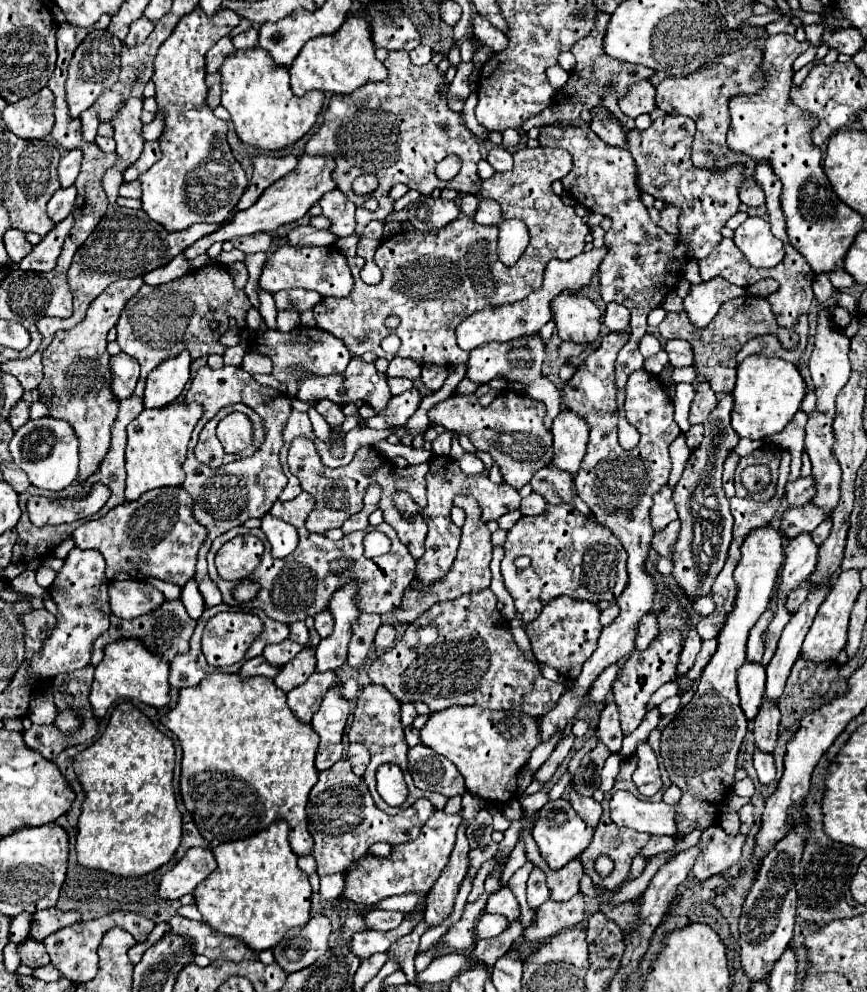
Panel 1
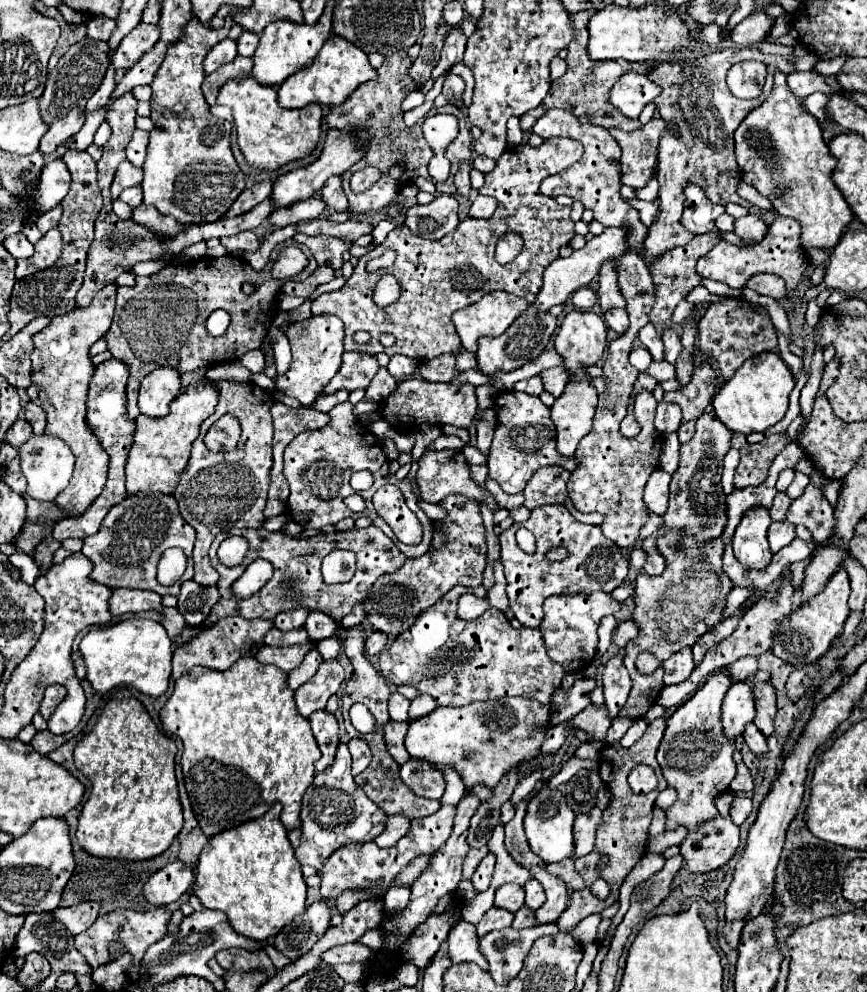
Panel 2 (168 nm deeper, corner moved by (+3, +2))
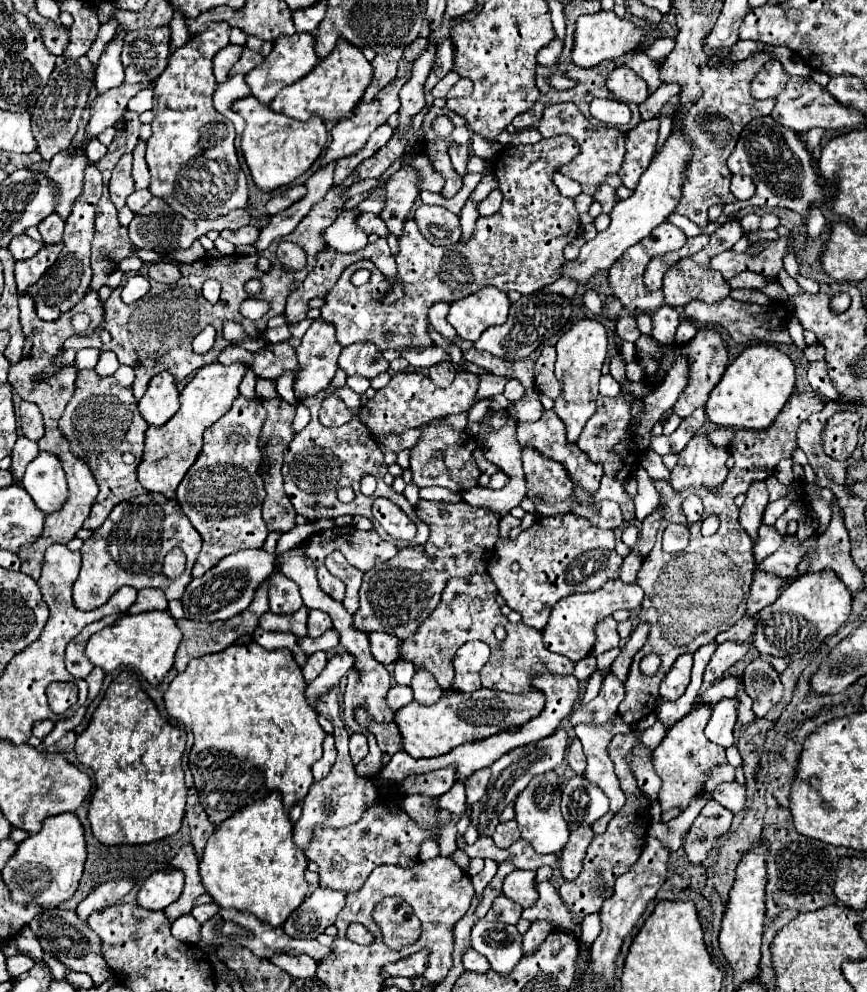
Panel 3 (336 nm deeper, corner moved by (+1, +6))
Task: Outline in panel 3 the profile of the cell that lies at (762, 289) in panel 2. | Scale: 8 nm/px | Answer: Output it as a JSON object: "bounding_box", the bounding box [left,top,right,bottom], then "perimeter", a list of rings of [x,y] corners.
{"bounding_box":[729,271,771,289],"perimeter":[[[745,271],[745,273],[739,273],[739,275],[735,275],[731,281],[729,281],[729,285],[733,287],[733,289],[759,289],[759,287],[763,287],[765,283],[769,285],[771,281],[767,281],[769,277],[765,277],[765,275],[761,275],[761,273],[753,273],[753,271]]]}

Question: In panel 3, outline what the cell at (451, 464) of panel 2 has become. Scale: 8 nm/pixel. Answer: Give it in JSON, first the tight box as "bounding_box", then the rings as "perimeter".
{"bounding_box":[411,421,481,493],"perimeter":[[[445,421],[427,425],[423,429],[421,439],[411,449],[411,471],[413,471],[415,485],[417,487],[431,487],[431,485],[445,487],[453,493],[457,491],[463,493],[471,487],[477,487],[477,479],[481,471],[475,465],[473,449],[475,449],[475,439],[469,433],[457,433]]]}

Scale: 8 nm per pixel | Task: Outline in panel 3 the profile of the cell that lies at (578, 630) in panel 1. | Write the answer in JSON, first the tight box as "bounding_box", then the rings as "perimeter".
{"bounding_box":[543,579,643,661],"perimeter":[[[619,579],[607,581],[599,591],[593,591],[593,593],[575,593],[575,595],[563,597],[553,607],[549,623],[543,629],[543,643],[549,651],[561,653],[561,655],[569,657],[571,661],[579,661],[593,651],[595,625],[601,619],[613,615],[617,609],[635,609],[641,605],[641,601],[643,601],[643,589],[637,583],[625,585]]]}

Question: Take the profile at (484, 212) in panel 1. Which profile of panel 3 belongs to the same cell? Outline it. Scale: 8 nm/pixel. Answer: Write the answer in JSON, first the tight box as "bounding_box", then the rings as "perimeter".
{"bounding_box":[479,189,503,215],"perimeter":[[[499,189],[491,191],[491,193],[479,203],[479,215],[493,215],[493,213],[497,213],[499,207],[501,207],[501,199],[503,199],[503,195],[501,195]]]}

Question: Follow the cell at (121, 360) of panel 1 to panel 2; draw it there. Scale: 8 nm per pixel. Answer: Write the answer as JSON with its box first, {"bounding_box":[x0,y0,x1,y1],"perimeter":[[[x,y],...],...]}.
{"bounding_box":[53,359,135,541],"perimeter":[[[109,359],[109,361],[95,367],[95,373],[93,373],[91,383],[89,383],[89,395],[87,395],[87,427],[95,433],[101,447],[109,455],[109,477],[107,477],[107,485],[105,485],[103,493],[95,499],[95,503],[81,517],[69,517],[69,519],[55,523],[53,537],[57,541],[65,541],[67,537],[83,539],[83,537],[95,535],[99,531],[101,521],[107,515],[107,511],[115,503],[119,503],[127,497],[125,461],[127,461],[127,453],[133,445],[133,433],[135,433],[135,419],[127,417],[127,399],[125,399],[127,379],[129,379],[129,369],[125,363],[121,363],[117,359]]]}

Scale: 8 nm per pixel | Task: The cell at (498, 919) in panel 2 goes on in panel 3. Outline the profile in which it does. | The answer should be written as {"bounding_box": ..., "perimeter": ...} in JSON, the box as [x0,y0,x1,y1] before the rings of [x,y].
{"bounding_box":[485,895,521,925],"perimeter":[[[505,895],[497,897],[497,901],[493,903],[493,907],[489,909],[489,913],[485,915],[487,921],[501,921],[501,923],[511,923],[515,925],[521,917],[521,905],[517,905],[515,901],[507,899]]]}

